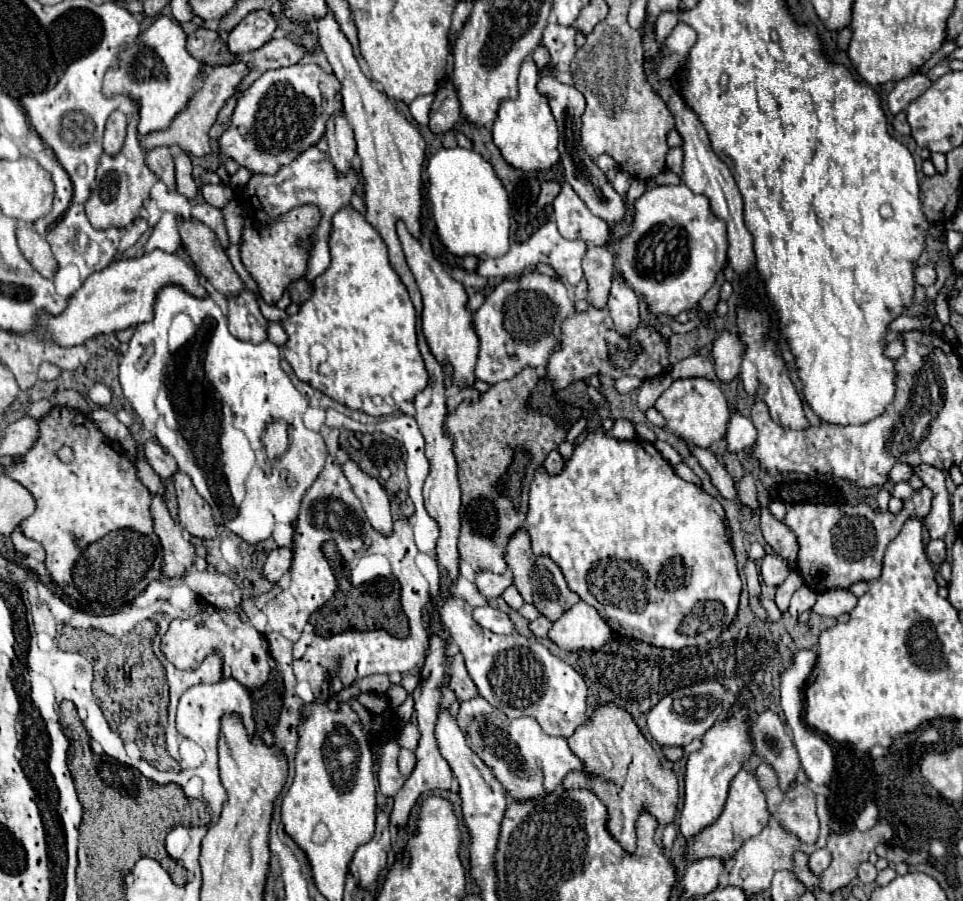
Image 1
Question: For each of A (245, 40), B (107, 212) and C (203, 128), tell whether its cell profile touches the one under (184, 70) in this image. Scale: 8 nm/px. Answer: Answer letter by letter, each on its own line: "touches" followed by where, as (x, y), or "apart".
A: apart
B: touches (137, 124)
C: touches (180, 111)

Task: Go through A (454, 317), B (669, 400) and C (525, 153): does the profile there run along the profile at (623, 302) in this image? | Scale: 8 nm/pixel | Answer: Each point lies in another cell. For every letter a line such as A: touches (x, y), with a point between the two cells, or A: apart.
A: apart
B: apart
C: apart

